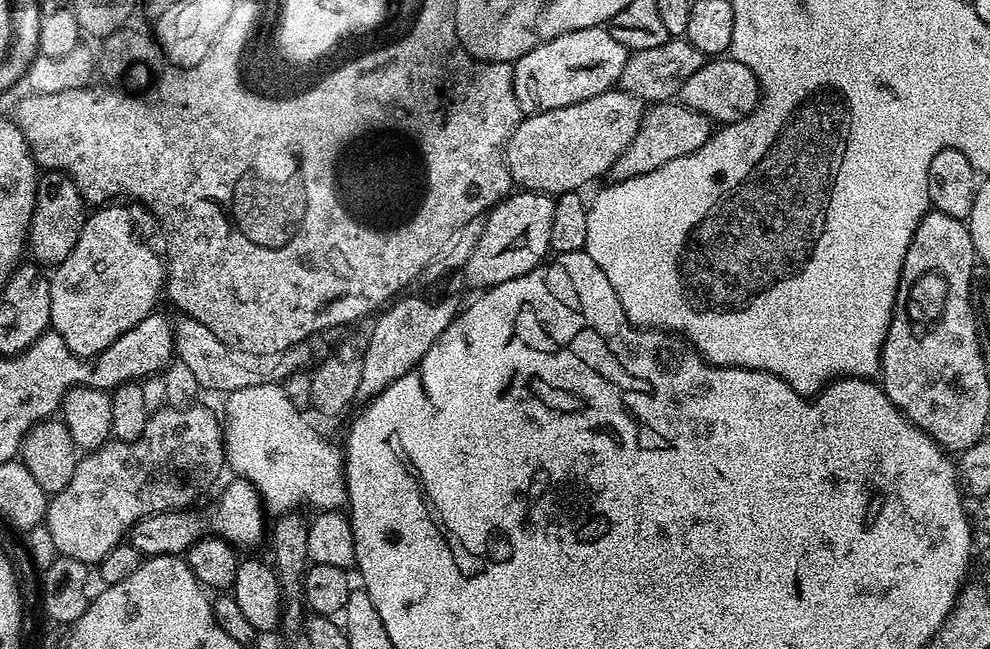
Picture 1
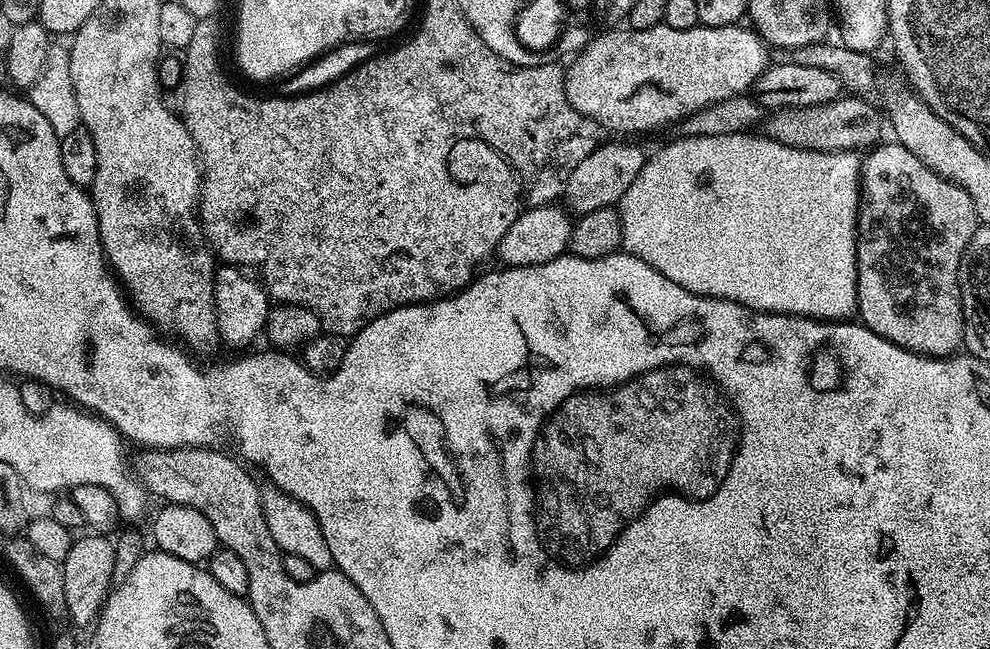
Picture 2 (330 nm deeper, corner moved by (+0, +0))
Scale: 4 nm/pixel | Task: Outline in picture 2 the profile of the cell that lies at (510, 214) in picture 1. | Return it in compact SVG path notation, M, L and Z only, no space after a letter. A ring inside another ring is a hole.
M597 143L592 152L586 154L586 159L578 162L574 174L570 174L566 182L562 200L567 211L573 217L578 217L582 214L590 214L590 210L619 205L626 190L630 190L630 182L634 182L634 178L638 176L638 170L642 170L645 159L646 152L636 144Z

